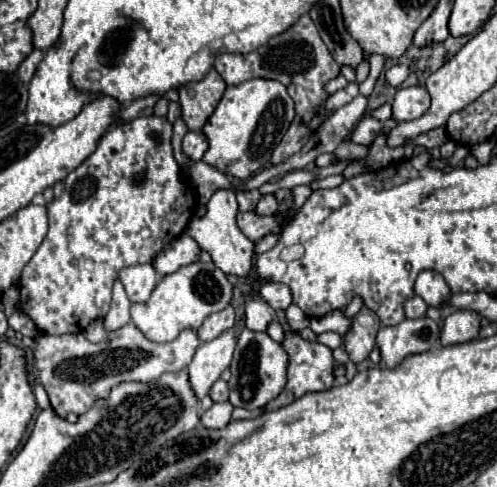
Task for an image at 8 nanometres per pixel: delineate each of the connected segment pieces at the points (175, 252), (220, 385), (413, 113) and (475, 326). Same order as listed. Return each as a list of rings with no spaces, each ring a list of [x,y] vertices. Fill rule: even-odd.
[[[181,234],[177,236],[177,240],[173,240],[171,244],[167,244],[153,260],[153,268],[159,276],[167,276],[167,274],[173,274],[177,272],[181,266],[185,264],[191,264],[199,260],[199,246],[197,242],[187,236],[187,234]]]
[[[217,380],[213,386],[211,386],[211,392],[209,396],[213,398],[213,402],[225,402],[229,398],[229,386],[225,380]]]
[[[423,86],[401,88],[397,90],[393,100],[393,118],[397,122],[415,120],[429,110],[429,104],[431,104],[431,96]]]
[[[455,310],[449,314],[441,328],[441,344],[451,346],[459,342],[469,342],[479,334],[481,314],[475,310]]]

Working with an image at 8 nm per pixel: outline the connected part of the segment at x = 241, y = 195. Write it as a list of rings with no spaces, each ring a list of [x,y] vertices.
[[[239,190],[239,192],[237,192],[239,210],[241,210],[241,212],[255,210],[255,206],[257,206],[259,198],[261,198],[261,192],[259,192],[259,190]]]

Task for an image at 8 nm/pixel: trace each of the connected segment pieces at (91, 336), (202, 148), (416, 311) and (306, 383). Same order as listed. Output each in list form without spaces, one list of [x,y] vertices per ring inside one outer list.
[[[95,320],[87,330],[85,330],[85,338],[89,342],[101,342],[105,338],[105,330],[103,330],[103,322],[101,320]]]
[[[189,130],[183,138],[183,152],[191,158],[191,160],[201,160],[203,154],[207,152],[209,144],[207,144],[207,138],[203,132],[193,132]]]
[[[413,296],[413,298],[405,300],[403,310],[405,310],[405,316],[407,316],[407,318],[421,318],[421,316],[425,316],[425,312],[427,312],[427,304],[423,302],[423,298]]]
[[[285,332],[283,338],[283,350],[289,356],[289,366],[287,366],[287,386],[285,390],[279,394],[279,398],[275,398],[273,402],[269,402],[265,408],[267,410],[275,410],[281,408],[297,398],[301,398],[307,392],[319,392],[319,390],[329,390],[333,386],[333,356],[331,356],[331,348],[327,348],[321,342],[311,342],[301,338],[297,332]]]

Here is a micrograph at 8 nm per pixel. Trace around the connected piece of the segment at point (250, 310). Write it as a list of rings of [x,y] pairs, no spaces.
[[[249,290],[245,302],[245,326],[253,332],[265,332],[267,326],[275,320],[275,310],[257,296],[257,290]]]

